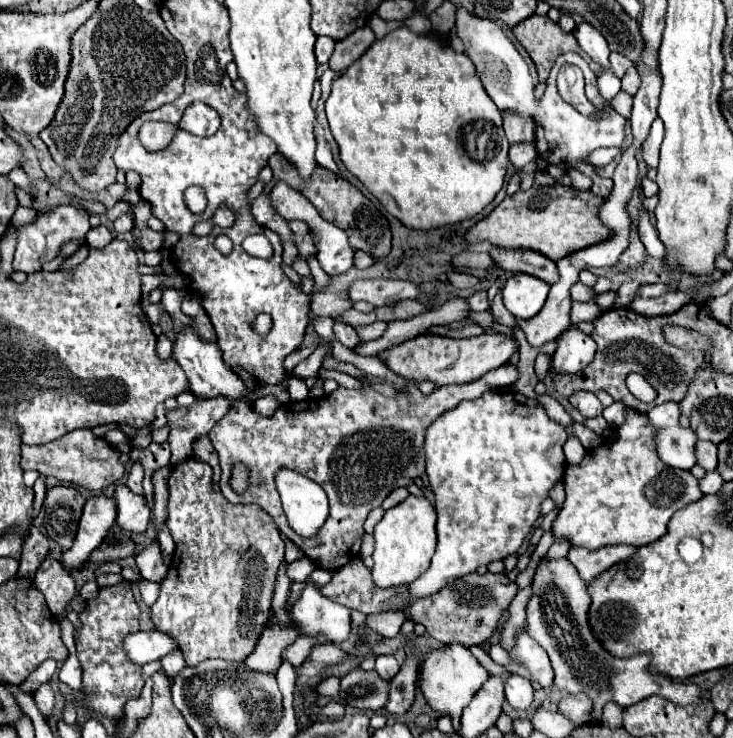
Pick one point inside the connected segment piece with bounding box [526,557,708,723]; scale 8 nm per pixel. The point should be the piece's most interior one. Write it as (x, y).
(557, 614)

